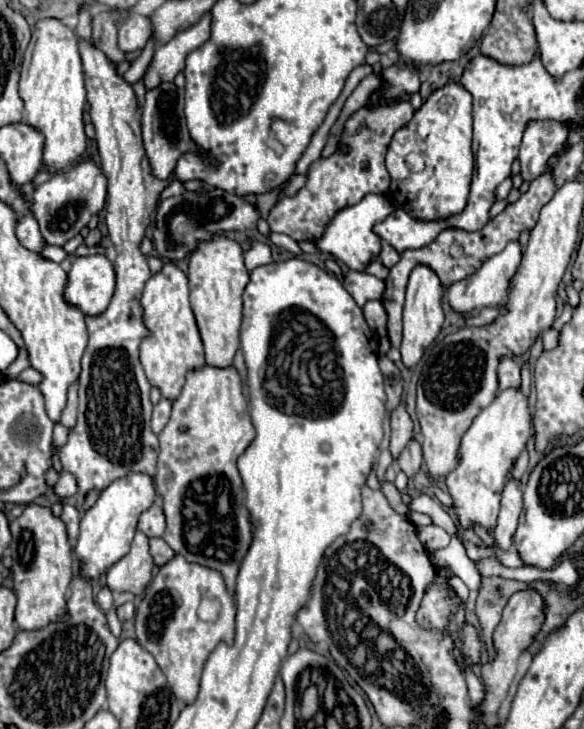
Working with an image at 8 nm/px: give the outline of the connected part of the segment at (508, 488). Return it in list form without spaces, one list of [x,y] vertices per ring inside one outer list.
[[[510,478],[504,486],[498,524],[496,524],[496,530],[492,532],[498,548],[508,550],[512,546],[520,512],[522,512],[522,482],[516,478]]]

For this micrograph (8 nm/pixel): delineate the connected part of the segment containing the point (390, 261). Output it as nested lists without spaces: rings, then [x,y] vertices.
[[[384,244],[384,246],[382,246],[382,252],[380,252],[380,256],[378,256],[378,260],[380,260],[386,268],[392,268],[392,266],[400,260],[400,254],[396,254],[396,250],[390,248],[390,244]]]

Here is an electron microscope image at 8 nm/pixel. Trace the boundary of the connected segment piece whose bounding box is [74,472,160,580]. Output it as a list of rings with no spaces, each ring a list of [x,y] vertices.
[[[132,472],[124,478],[118,478],[100,494],[96,504],[84,514],[80,522],[80,536],[74,552],[76,558],[82,562],[82,576],[94,580],[102,572],[106,572],[114,562],[126,556],[136,534],[140,514],[146,512],[158,498],[160,494],[154,486],[154,478],[144,472]]]

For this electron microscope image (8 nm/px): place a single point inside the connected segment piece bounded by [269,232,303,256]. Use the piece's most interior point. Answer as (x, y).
(283, 241)

